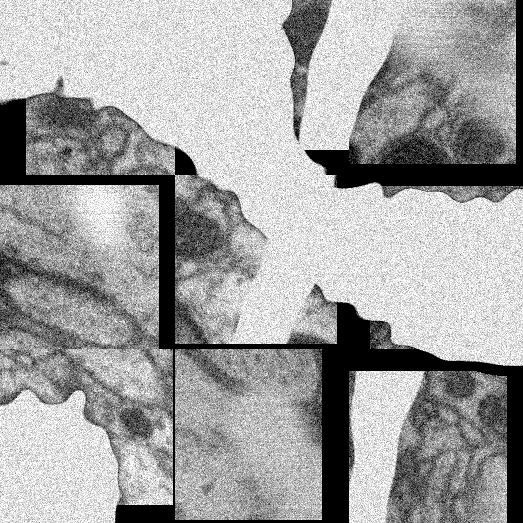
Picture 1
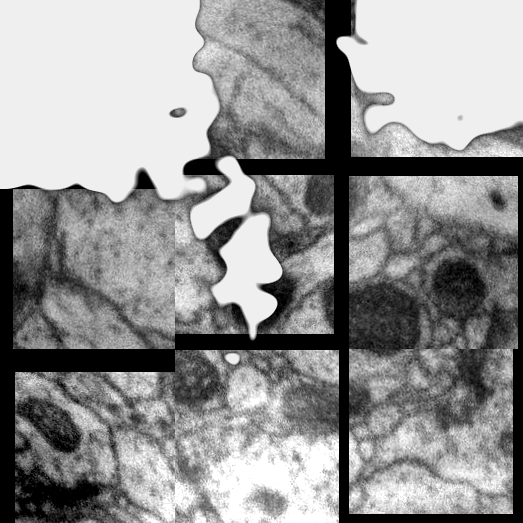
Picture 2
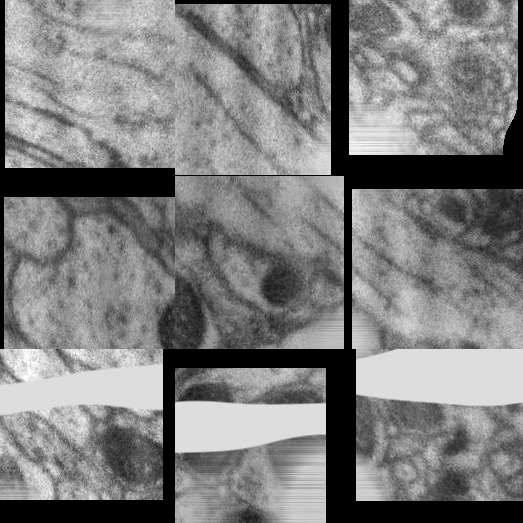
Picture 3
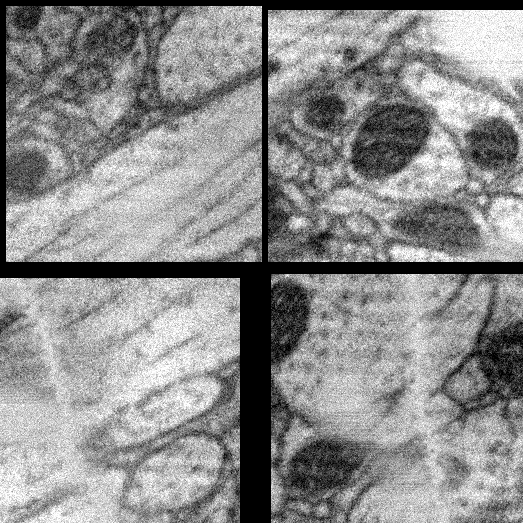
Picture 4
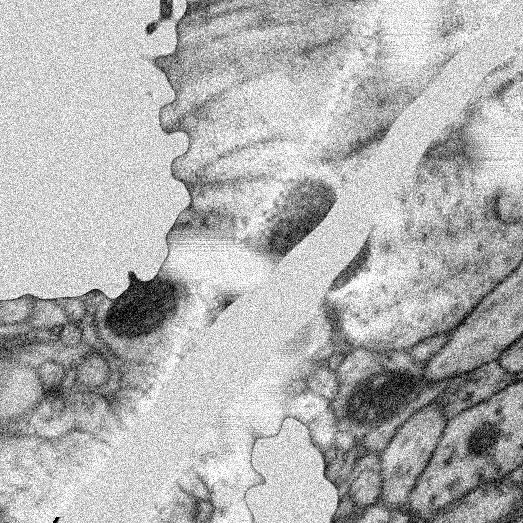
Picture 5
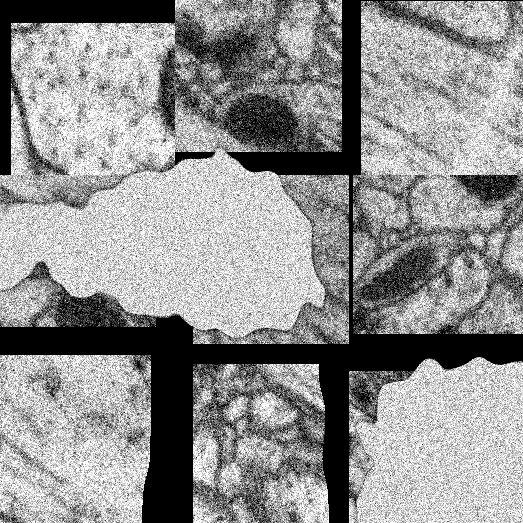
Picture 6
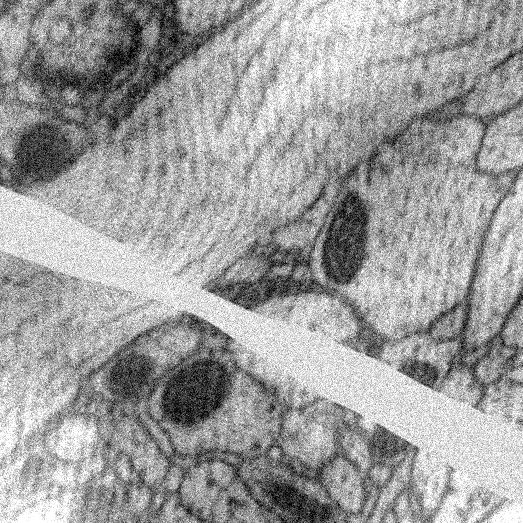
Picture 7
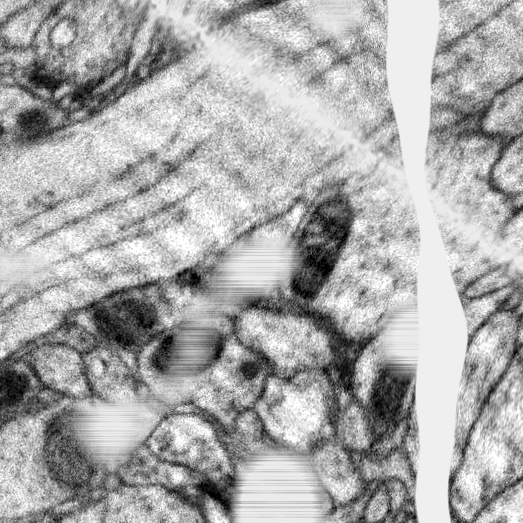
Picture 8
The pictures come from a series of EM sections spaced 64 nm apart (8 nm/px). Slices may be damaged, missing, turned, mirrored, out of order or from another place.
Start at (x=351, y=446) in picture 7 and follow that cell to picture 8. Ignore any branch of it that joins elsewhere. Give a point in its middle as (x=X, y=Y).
(x=353, y=427)

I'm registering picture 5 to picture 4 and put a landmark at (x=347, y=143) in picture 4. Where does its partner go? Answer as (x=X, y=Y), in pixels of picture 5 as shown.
(x=97, y=305)

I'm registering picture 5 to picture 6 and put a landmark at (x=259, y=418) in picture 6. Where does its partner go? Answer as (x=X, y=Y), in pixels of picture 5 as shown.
(x=37, y=323)

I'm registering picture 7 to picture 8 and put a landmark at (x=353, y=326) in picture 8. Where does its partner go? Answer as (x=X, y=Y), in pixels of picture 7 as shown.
(x=383, y=320)

